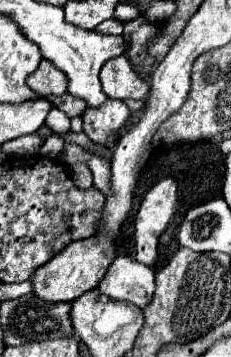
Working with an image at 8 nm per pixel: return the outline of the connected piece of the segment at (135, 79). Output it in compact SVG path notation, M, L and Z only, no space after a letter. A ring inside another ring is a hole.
M118 55L114 59L108 59L104 69L100 71L100 83L102 91L110 99L148 99L150 85L146 79L142 79L130 65L126 55Z

